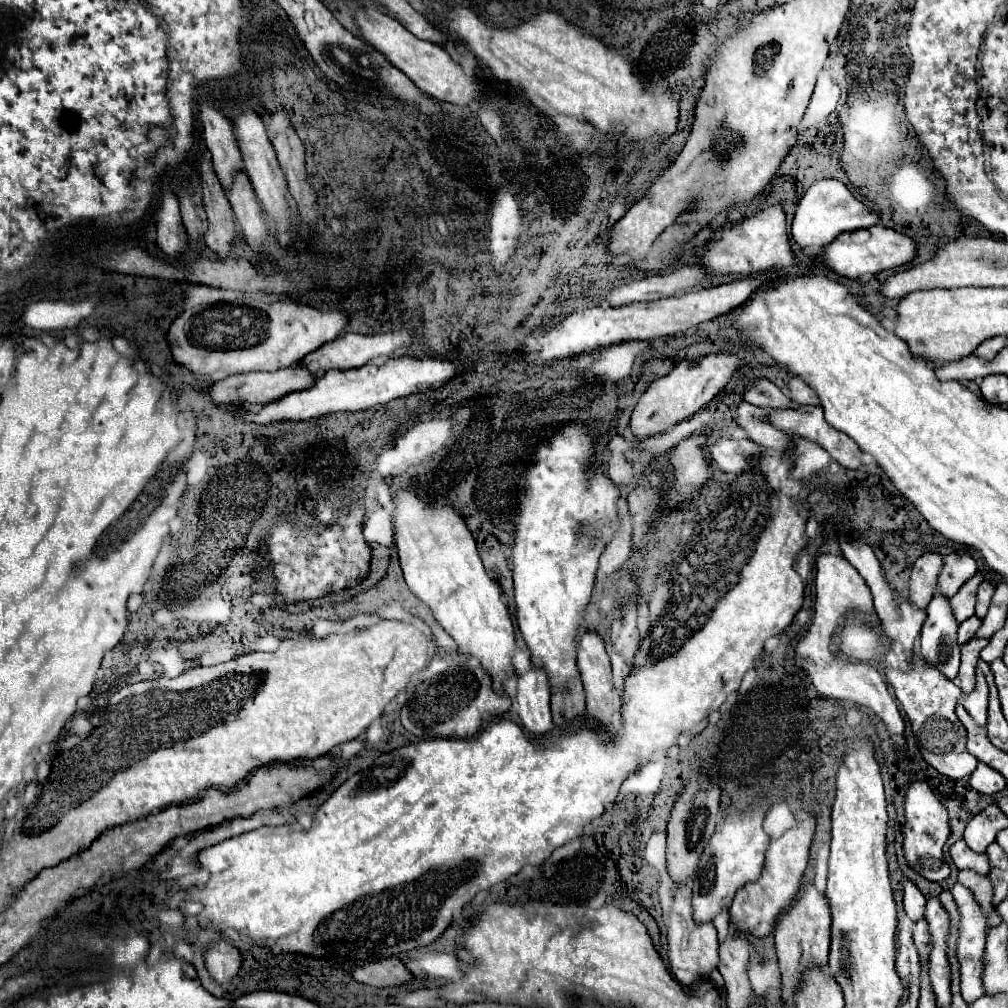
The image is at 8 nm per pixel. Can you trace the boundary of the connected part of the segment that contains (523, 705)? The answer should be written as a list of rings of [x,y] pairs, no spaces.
[[[531,665],[531,669],[519,675],[517,683],[517,713],[529,733],[547,733],[553,729],[551,709],[549,709],[551,685],[547,671],[543,667]]]

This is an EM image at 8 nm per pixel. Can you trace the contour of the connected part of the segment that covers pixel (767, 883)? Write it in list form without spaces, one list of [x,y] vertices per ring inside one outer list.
[[[815,817],[797,819],[795,827],[787,829],[779,839],[773,839],[769,843],[769,849],[765,855],[765,867],[763,867],[759,881],[747,883],[745,887],[741,887],[731,903],[731,909],[729,909],[731,923],[737,929],[753,933],[757,937],[767,937],[771,933],[779,911],[783,911],[783,907],[787,907],[787,903],[791,903],[791,899],[795,897],[795,893],[801,885],[801,875],[805,873],[805,867],[807,867],[809,845],[811,845],[815,827],[817,827]]]

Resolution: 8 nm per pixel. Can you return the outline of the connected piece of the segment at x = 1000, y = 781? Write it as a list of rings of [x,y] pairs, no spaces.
[[[979,763],[977,769],[971,773],[969,777],[969,785],[979,791],[979,793],[985,793],[985,795],[993,795],[997,791],[1003,791],[1007,781],[1003,779],[1001,773],[997,773],[995,769],[987,767],[985,763]]]

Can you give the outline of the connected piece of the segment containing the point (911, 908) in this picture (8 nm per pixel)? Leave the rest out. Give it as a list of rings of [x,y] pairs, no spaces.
[[[905,881],[903,883],[903,907],[911,921],[919,921],[923,917],[925,903],[927,903],[927,899],[917,889],[917,885],[913,881]]]

